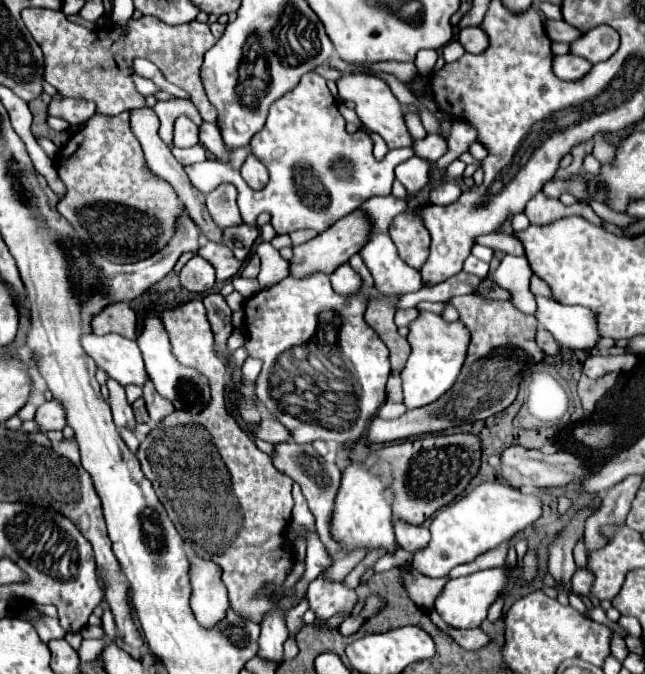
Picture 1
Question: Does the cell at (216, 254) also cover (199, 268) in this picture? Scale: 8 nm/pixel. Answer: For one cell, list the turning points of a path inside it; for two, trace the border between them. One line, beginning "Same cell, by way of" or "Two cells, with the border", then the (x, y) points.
Two cells, with the border (197, 253), (198, 255), (200, 255), (200, 257), (203, 257), (204, 259), (206, 259), (206, 261), (209, 261), (214, 266), (217, 282)

